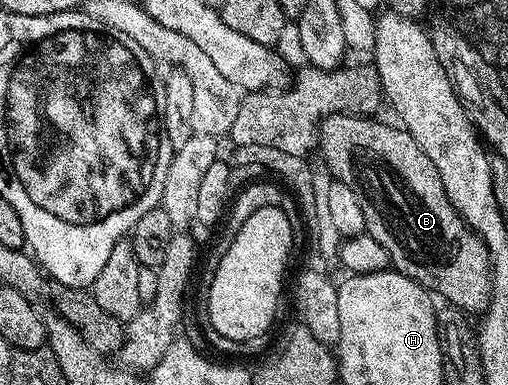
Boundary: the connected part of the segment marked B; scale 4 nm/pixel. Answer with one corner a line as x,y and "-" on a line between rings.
347,112
332,114
319,127
317,151
322,152
322,160
331,172
331,177
356,190
360,202
366,208
366,232
376,238
384,250
388,250
391,265
397,271
415,280
435,297
443,296
446,299
443,301
449,307
459,308
467,314
486,311
492,294
488,250
452,206
432,158
420,150
405,128
393,128
369,116
350,116

